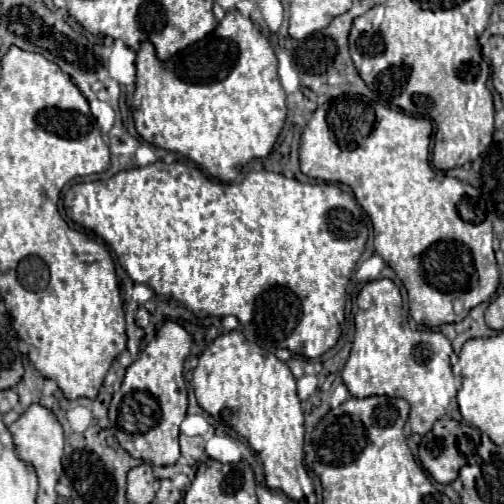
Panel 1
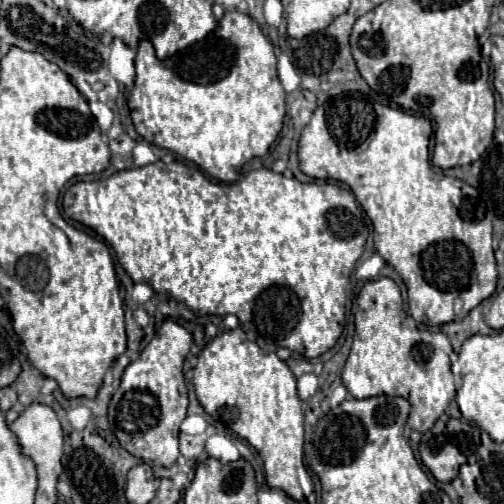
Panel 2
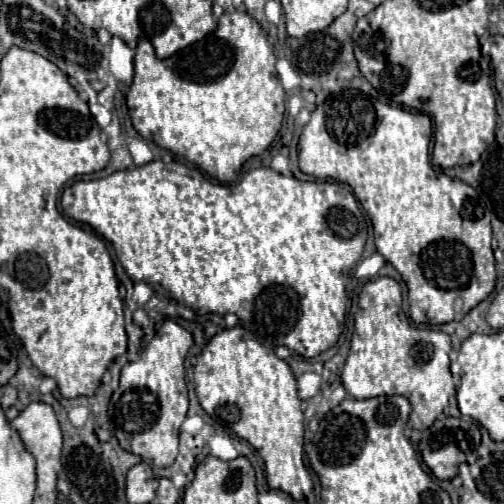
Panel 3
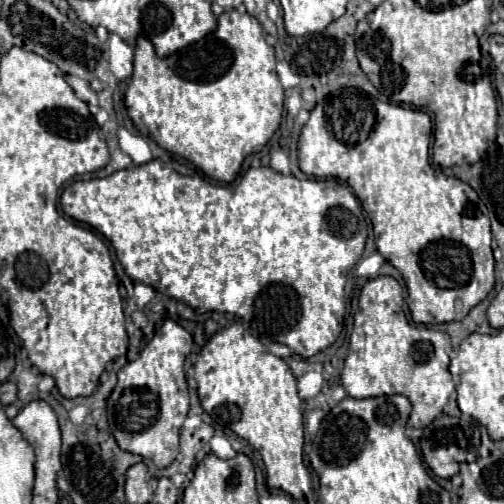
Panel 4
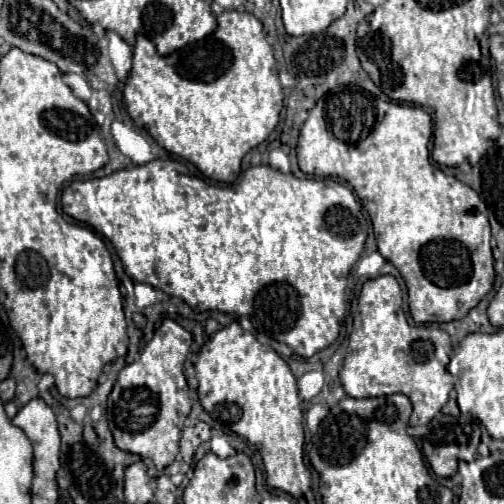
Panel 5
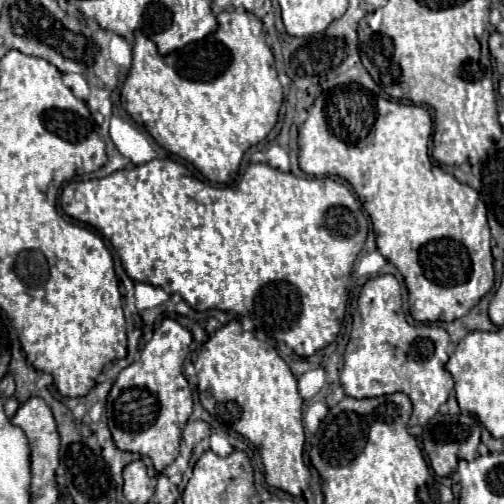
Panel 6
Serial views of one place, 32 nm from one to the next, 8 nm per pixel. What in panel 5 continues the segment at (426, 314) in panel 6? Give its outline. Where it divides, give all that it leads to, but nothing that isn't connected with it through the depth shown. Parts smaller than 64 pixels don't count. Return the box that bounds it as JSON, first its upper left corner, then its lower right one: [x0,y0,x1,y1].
[297,86,494,322]

